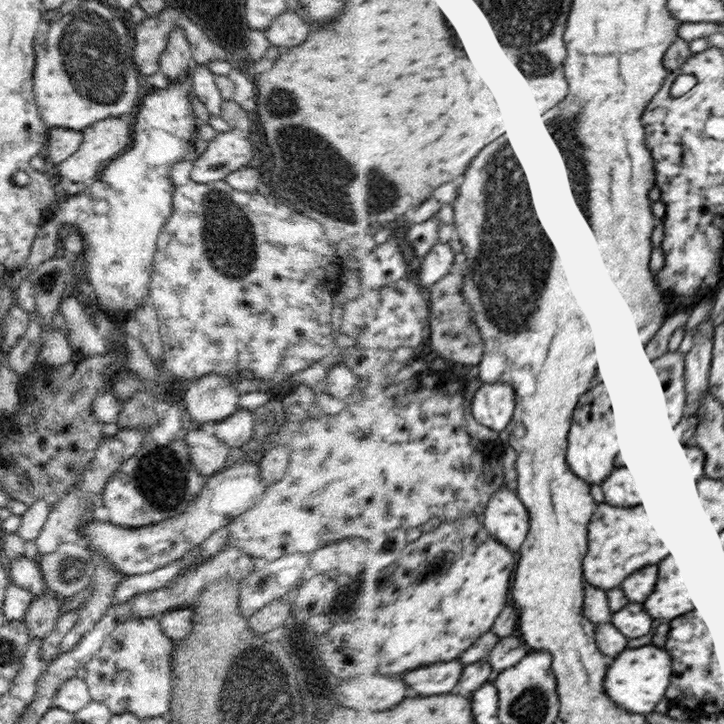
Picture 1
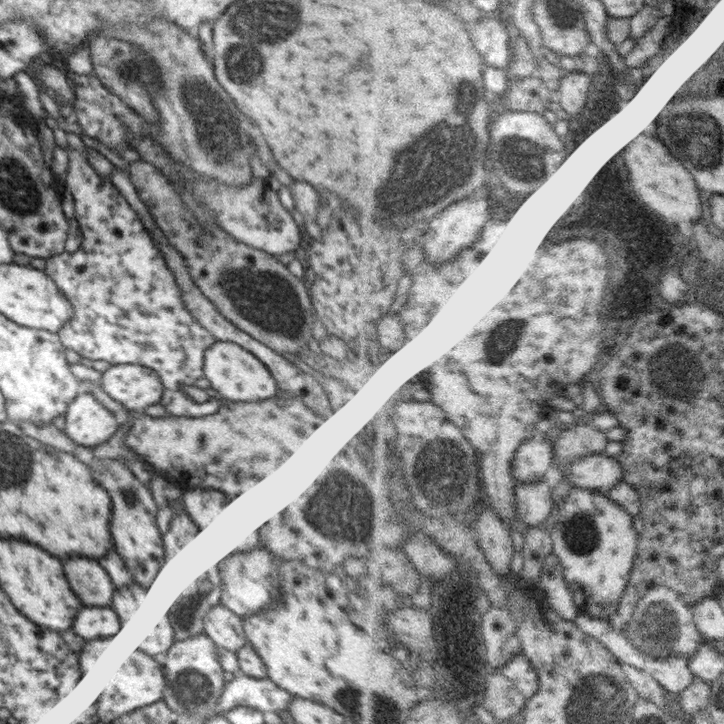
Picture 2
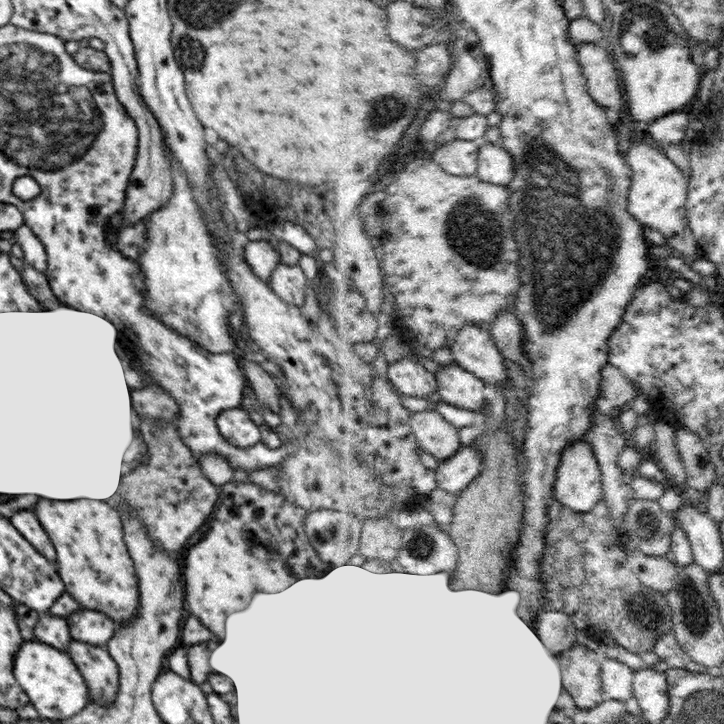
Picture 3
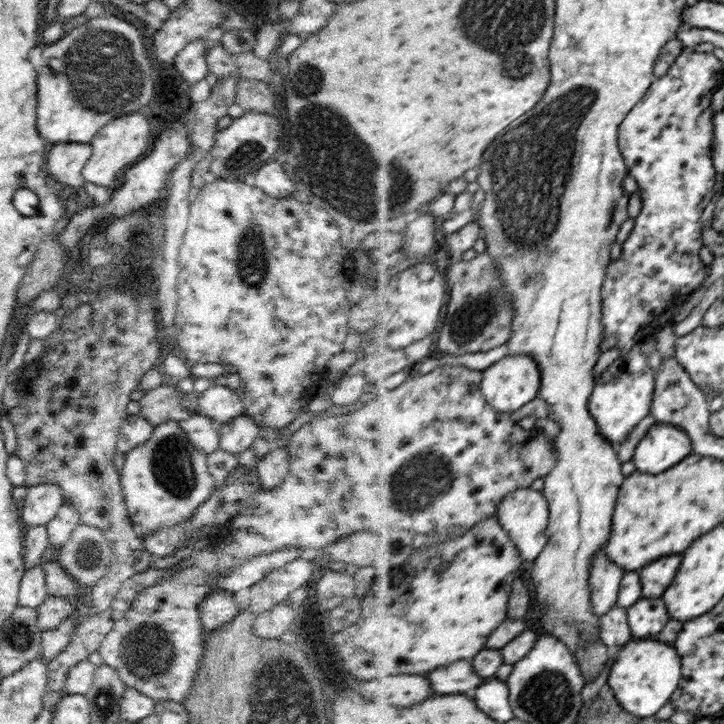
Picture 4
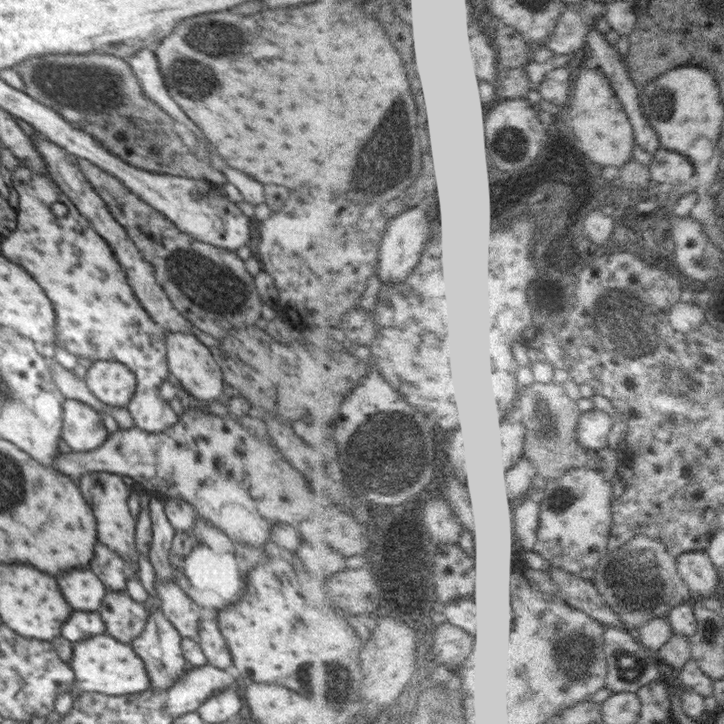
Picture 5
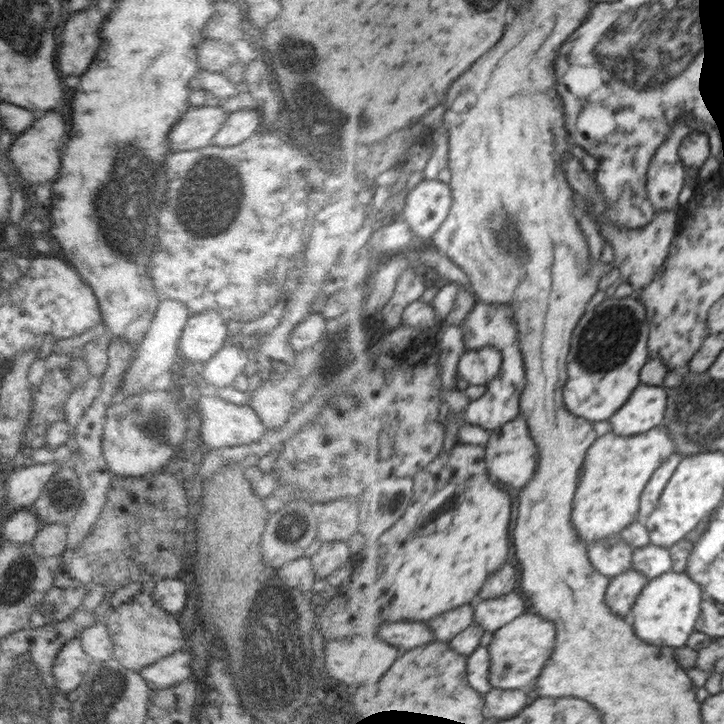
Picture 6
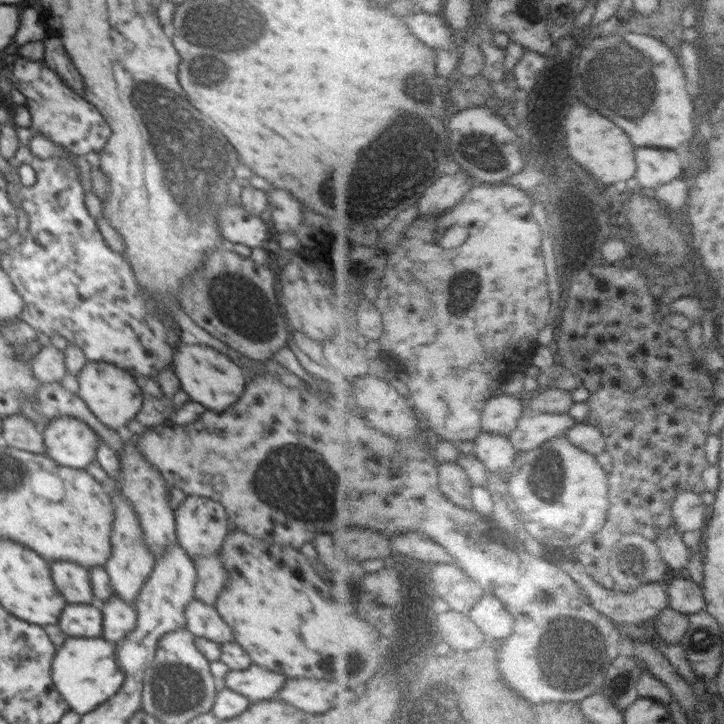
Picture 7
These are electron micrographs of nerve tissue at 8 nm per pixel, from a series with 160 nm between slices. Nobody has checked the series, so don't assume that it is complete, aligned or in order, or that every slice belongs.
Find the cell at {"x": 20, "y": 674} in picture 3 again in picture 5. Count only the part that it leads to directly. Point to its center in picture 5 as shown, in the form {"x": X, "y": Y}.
{"x": 101, "y": 665}

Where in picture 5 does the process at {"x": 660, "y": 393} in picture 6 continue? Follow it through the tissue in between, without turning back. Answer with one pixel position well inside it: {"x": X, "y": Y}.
{"x": 82, "y": 428}

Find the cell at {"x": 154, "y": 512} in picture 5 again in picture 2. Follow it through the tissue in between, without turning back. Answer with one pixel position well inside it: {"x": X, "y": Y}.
{"x": 201, "y": 591}

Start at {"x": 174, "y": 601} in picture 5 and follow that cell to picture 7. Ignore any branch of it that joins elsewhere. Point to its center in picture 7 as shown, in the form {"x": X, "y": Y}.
{"x": 201, "y": 619}

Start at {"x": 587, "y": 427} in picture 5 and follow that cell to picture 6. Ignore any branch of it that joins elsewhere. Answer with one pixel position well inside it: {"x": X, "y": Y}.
{"x": 221, "y": 424}

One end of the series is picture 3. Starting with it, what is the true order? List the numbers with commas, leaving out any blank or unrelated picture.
3, 6, 1, 4, 7, 2, 5

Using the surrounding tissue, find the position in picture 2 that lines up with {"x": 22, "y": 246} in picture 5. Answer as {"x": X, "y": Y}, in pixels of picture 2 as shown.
{"x": 72, "y": 262}

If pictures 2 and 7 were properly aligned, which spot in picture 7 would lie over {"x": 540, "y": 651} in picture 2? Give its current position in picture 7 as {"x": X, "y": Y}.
{"x": 503, "y": 594}

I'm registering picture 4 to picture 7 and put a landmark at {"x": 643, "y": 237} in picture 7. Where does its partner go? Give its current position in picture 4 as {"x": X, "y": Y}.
{"x": 80, "y": 237}

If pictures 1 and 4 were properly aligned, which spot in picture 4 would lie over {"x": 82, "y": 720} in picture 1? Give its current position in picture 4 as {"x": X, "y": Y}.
{"x": 95, "y": 698}

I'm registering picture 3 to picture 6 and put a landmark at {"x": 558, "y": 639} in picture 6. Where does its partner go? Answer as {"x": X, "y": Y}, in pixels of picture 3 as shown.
{"x": 154, "y": 695}

